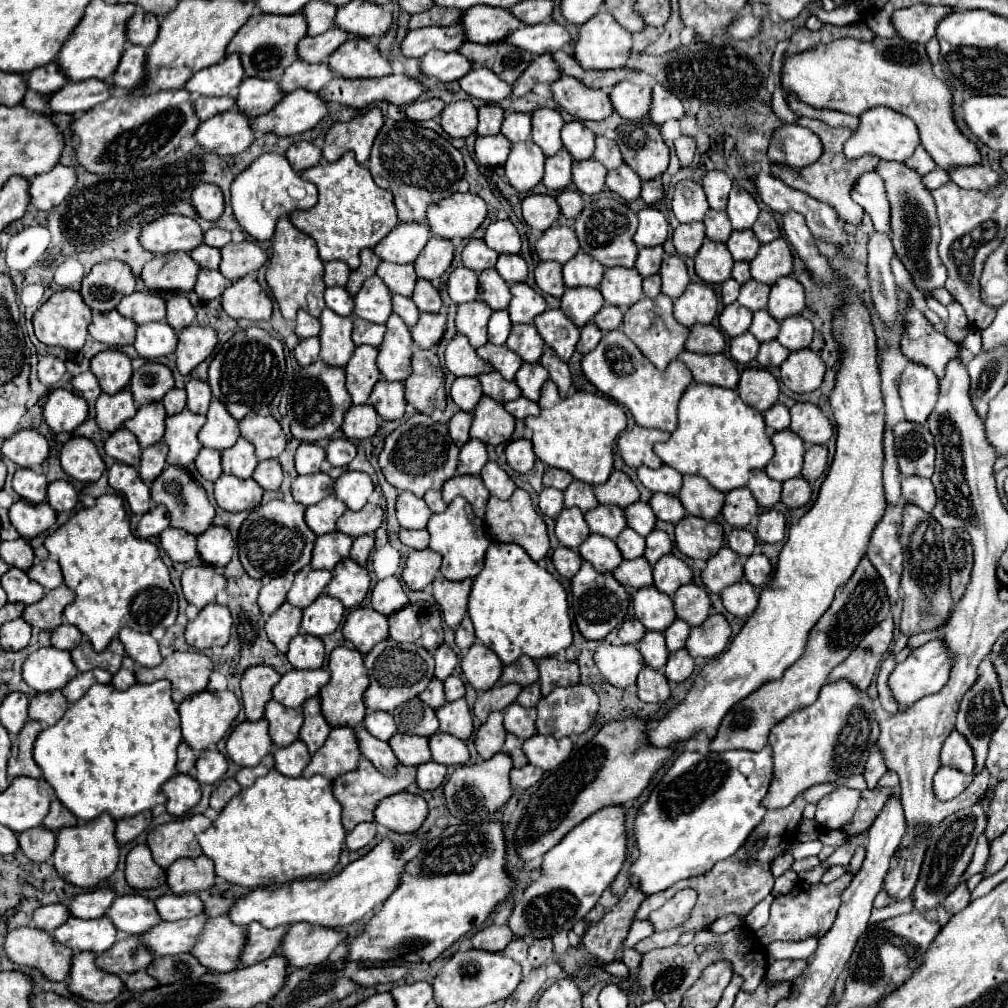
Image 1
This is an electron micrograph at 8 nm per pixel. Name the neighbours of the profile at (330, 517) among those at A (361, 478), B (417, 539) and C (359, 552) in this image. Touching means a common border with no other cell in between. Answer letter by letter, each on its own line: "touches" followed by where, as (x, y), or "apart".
A: touches (341, 500)
B: apart
C: apart

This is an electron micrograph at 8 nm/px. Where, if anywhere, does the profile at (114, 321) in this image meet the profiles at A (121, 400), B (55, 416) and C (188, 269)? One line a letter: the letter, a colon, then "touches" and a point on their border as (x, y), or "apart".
A: apart
B: apart
C: apart

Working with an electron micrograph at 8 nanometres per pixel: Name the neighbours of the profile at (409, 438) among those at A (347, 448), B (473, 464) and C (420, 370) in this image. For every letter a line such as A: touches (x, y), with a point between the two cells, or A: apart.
A: apart
B: touches (457, 460)
C: touches (425, 413)

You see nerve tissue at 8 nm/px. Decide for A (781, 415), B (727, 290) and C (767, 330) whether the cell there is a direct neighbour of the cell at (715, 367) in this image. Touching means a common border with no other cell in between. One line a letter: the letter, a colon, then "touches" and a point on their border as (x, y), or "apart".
A: apart
B: apart
C: apart

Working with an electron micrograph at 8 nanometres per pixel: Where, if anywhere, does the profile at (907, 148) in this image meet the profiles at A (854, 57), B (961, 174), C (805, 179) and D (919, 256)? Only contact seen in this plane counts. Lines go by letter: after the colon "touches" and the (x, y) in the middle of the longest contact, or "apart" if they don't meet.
A: touches (900, 113)
B: apart
C: touches (856, 157)
D: touches (892, 160)

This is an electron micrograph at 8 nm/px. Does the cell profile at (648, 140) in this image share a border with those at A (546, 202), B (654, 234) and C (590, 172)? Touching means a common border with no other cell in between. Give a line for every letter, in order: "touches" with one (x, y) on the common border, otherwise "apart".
A: apart
B: apart
C: apart

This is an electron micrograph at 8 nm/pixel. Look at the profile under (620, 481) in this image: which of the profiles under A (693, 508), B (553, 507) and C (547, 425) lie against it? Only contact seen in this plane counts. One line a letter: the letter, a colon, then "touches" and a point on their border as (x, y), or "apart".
A: apart
B: apart
C: touches (606, 480)

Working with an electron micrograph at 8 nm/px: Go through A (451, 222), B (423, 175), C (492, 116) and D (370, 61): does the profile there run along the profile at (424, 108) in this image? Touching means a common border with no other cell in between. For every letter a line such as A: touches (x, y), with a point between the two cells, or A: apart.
A: apart
B: touches (412, 120)
C: apart
D: apart

